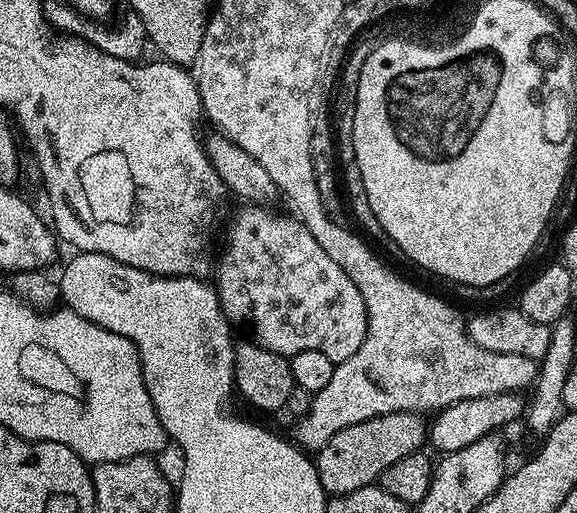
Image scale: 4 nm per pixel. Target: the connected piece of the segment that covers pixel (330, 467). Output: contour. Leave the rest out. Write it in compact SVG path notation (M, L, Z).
M395 412L370 418L366 422L358 422L354 426L346 426L346 430L338 430L338 434L334 434L334 438L330 438L330 442L326 442L326 446L319 448L314 456L318 478L322 482L325 493L329 497L345 496L354 490L375 485L380 475L390 470L390 466L394 466L398 458L406 458L406 454L414 454L425 447L423 444L428 440L429 427L429 421L419 412Z

